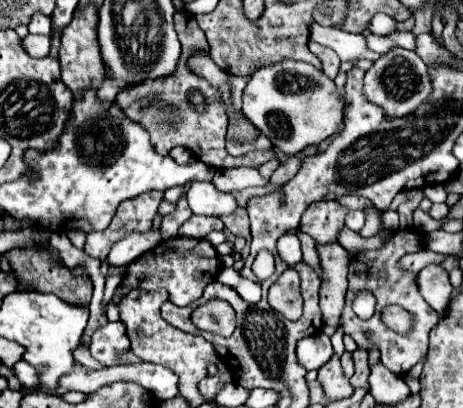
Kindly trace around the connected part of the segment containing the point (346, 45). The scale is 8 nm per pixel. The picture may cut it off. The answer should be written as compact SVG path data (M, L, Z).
M318 23L310 29L310 39L322 43L336 51L340 61L360 61L360 59L378 59L380 53L374 53L366 45L366 37L362 33L348 33L336 27L322 27Z

